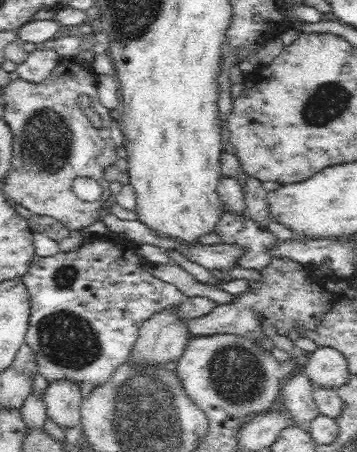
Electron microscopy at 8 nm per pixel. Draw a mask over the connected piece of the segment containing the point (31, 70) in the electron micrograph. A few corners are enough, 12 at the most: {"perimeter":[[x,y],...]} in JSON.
{"perimeter":[[38,46],[17,66],[20,79],[40,84],[60,60]]}

